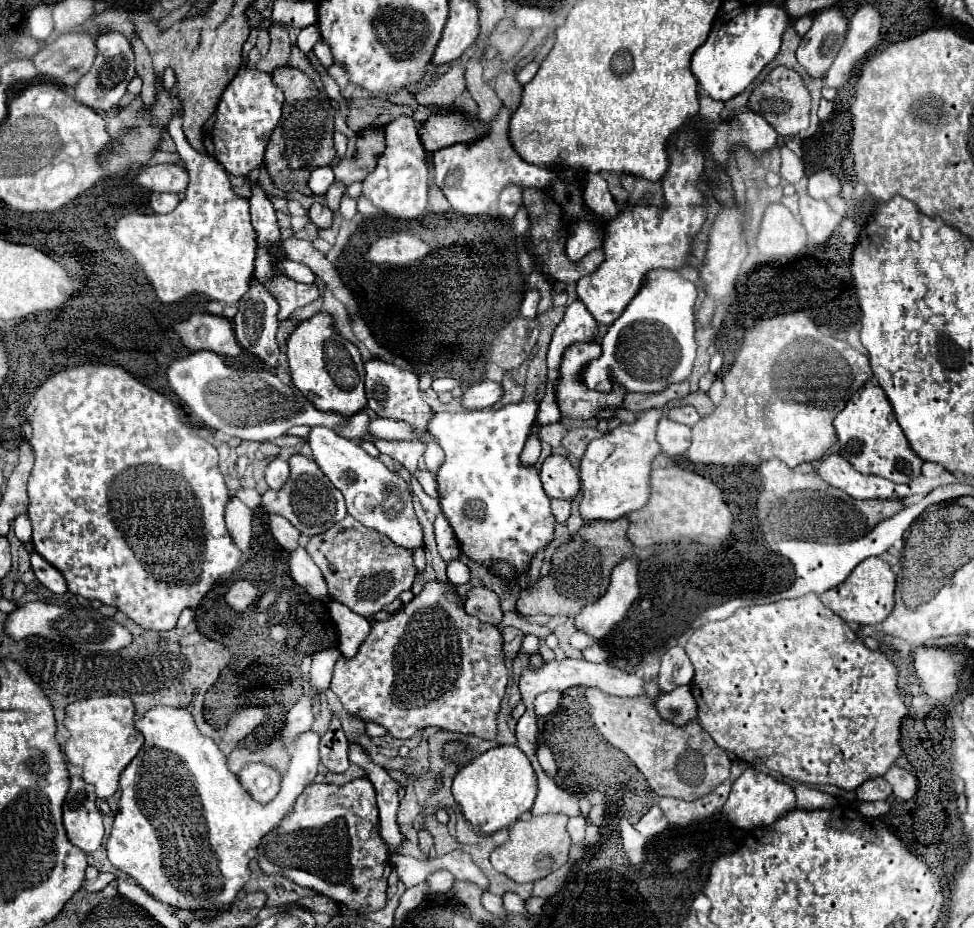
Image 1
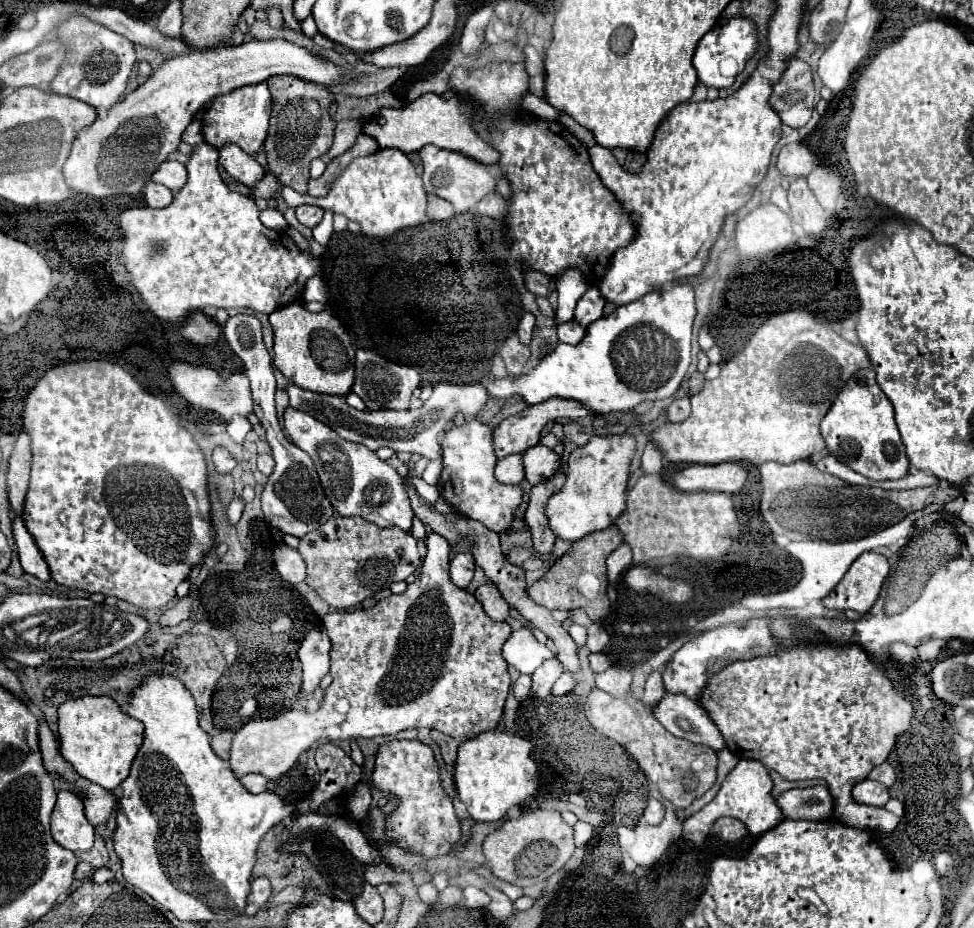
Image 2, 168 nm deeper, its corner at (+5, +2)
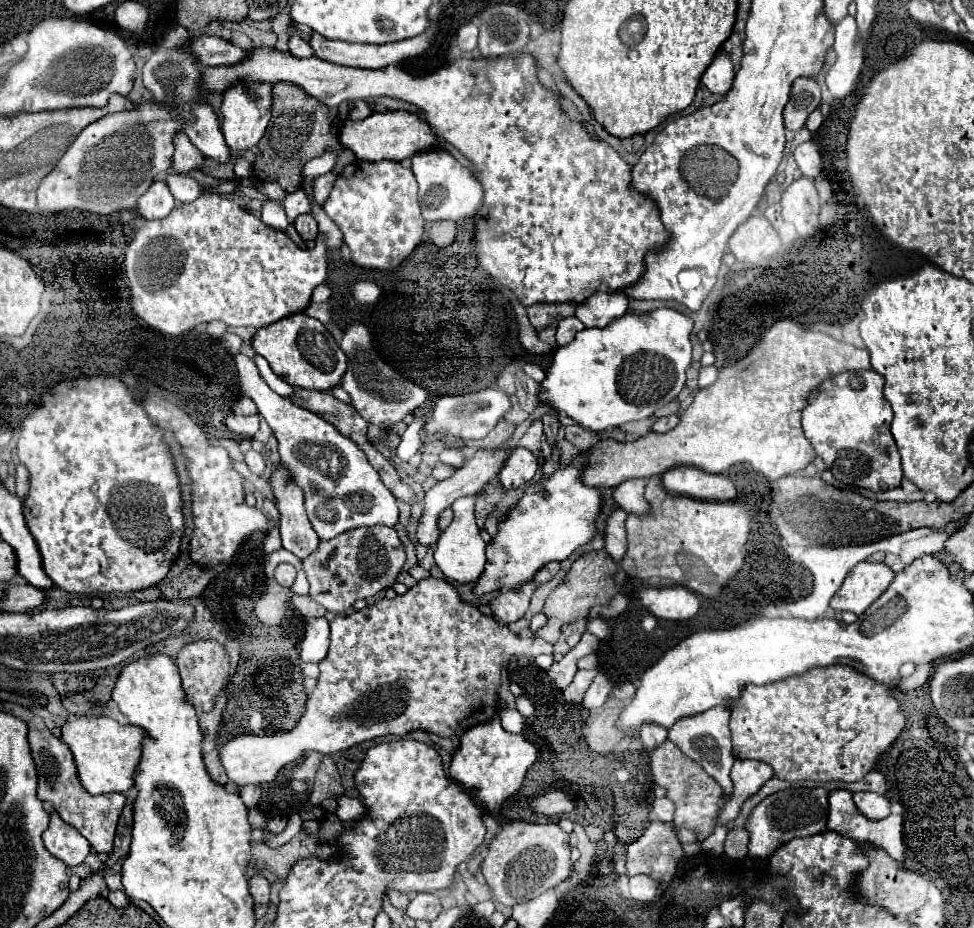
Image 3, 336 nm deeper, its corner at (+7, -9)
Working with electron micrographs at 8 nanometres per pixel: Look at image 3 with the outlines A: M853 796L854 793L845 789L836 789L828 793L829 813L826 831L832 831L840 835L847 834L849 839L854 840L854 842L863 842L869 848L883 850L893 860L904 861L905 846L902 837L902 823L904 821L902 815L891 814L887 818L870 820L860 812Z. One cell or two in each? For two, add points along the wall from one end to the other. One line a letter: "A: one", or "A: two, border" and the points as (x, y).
A: one

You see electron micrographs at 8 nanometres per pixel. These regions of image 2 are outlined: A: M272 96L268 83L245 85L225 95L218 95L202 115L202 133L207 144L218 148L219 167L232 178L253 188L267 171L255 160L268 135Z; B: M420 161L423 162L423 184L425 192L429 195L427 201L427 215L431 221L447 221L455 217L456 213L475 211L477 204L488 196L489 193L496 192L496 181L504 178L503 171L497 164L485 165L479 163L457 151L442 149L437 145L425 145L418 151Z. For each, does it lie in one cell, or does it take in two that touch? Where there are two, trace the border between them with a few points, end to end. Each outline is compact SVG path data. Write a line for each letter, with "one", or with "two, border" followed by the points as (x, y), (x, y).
A: two, border (218, 148), (225, 143), (232, 142), (244, 152), (253, 155)
B: two, border (431, 195), (436, 194), (444, 198), (455, 210)

